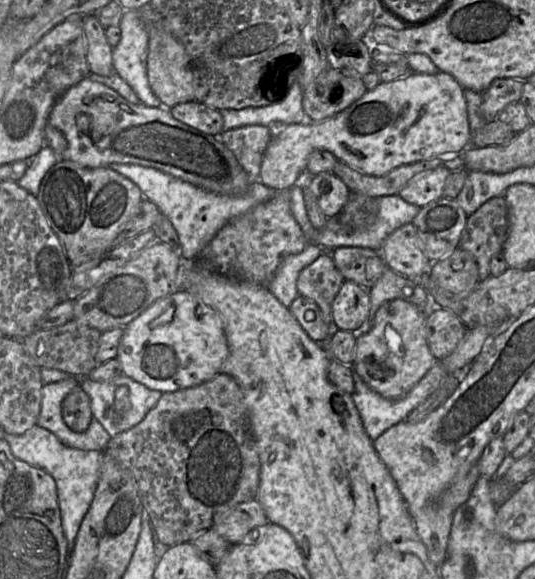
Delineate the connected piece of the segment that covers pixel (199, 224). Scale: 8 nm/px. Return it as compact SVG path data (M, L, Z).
M120 163L107 167L134 182L143 193L144 199L156 204L161 213L170 220L181 243L181 258L185 261L195 261L227 223L267 202L279 192L263 185L261 181L255 181L241 195L216 194L153 167Z

